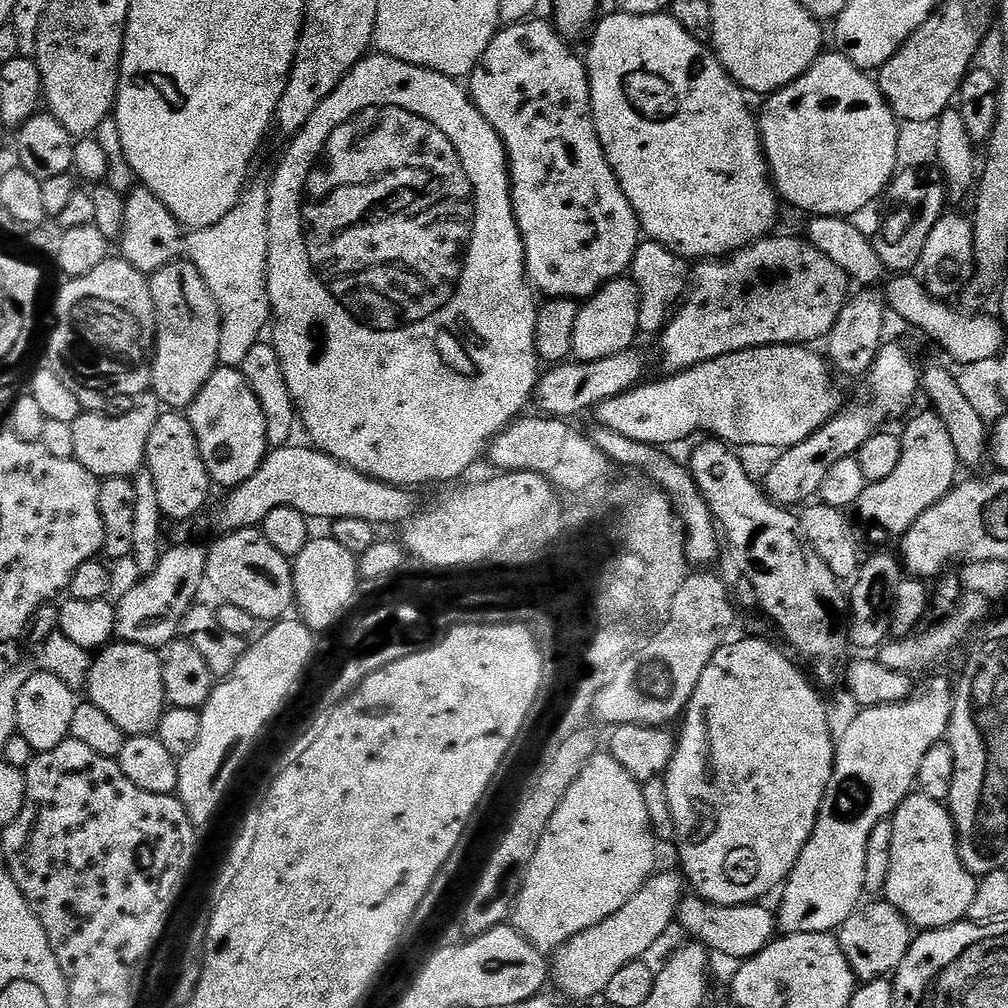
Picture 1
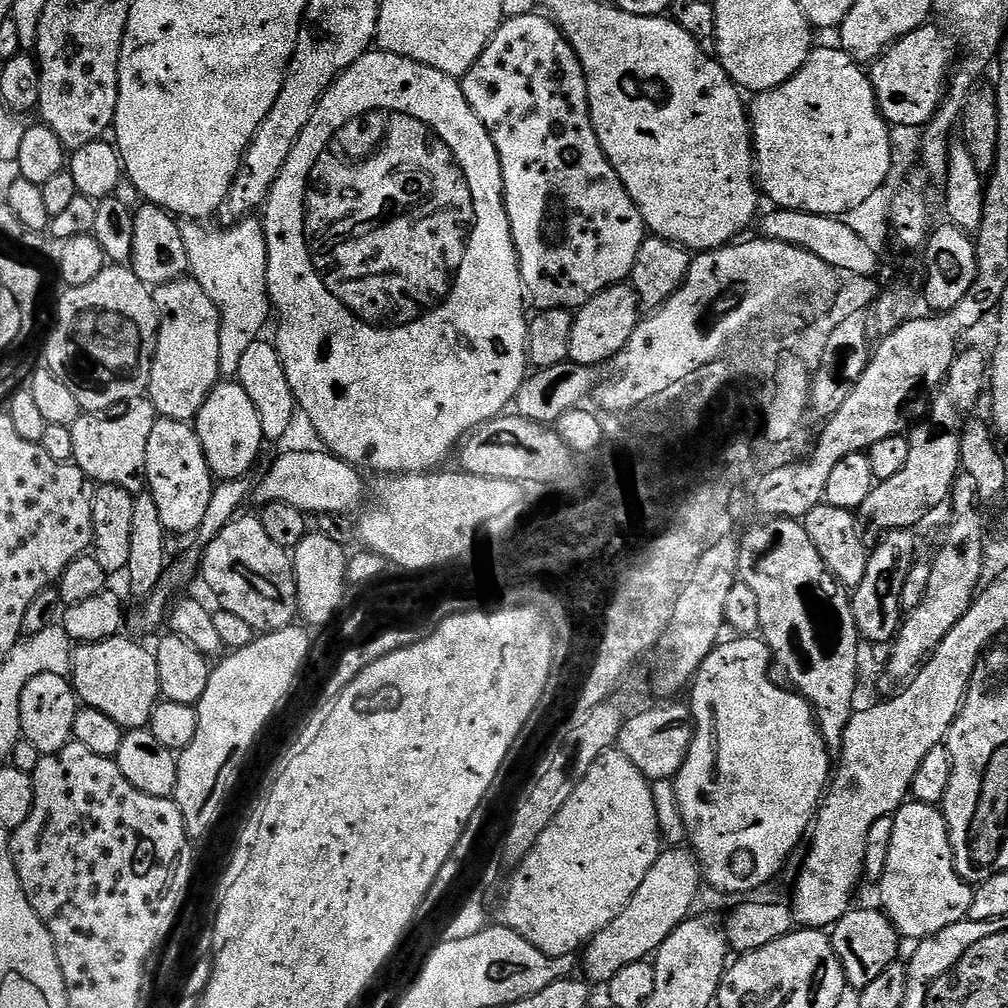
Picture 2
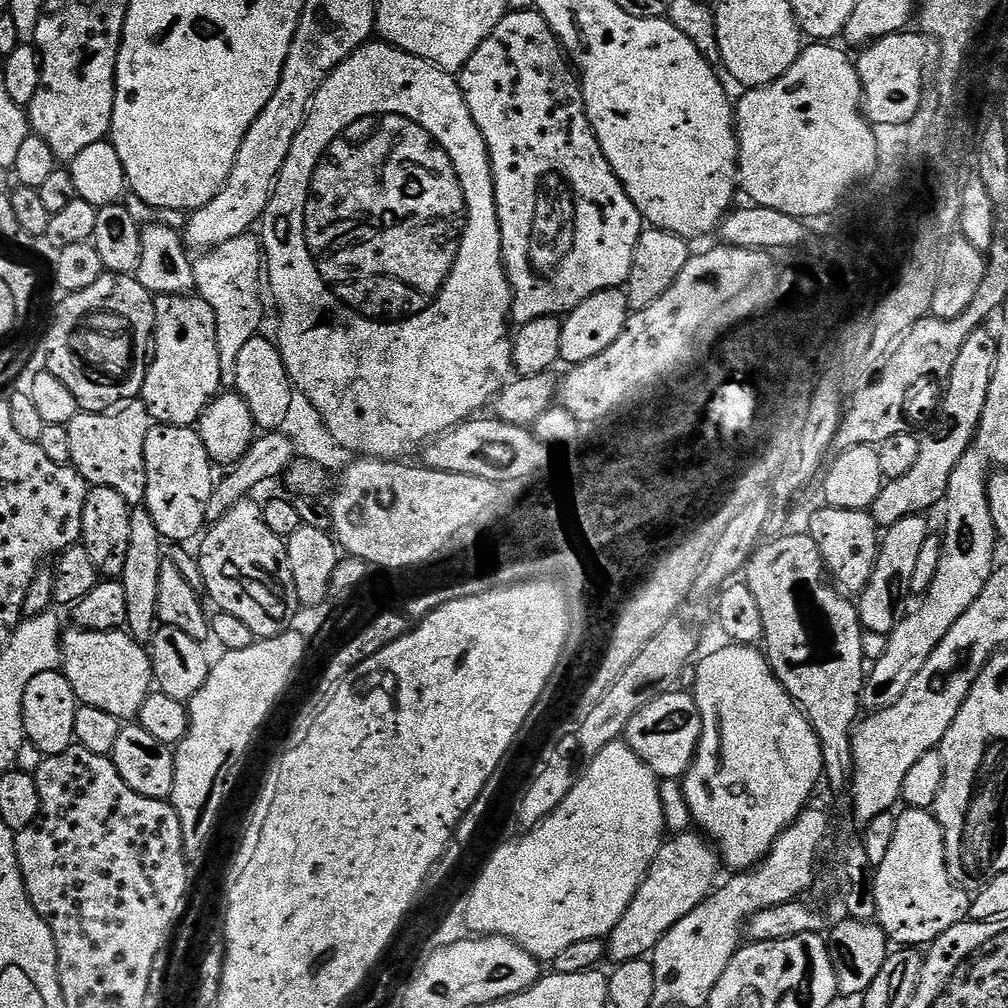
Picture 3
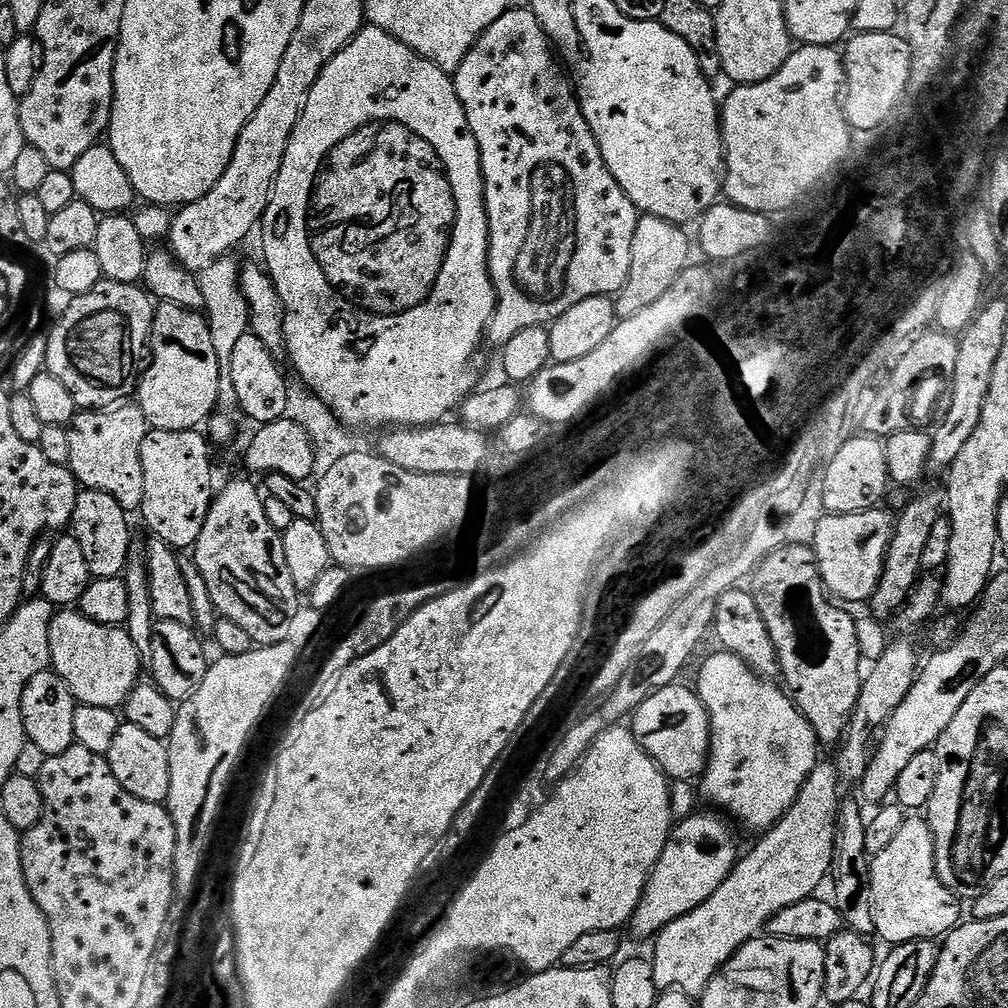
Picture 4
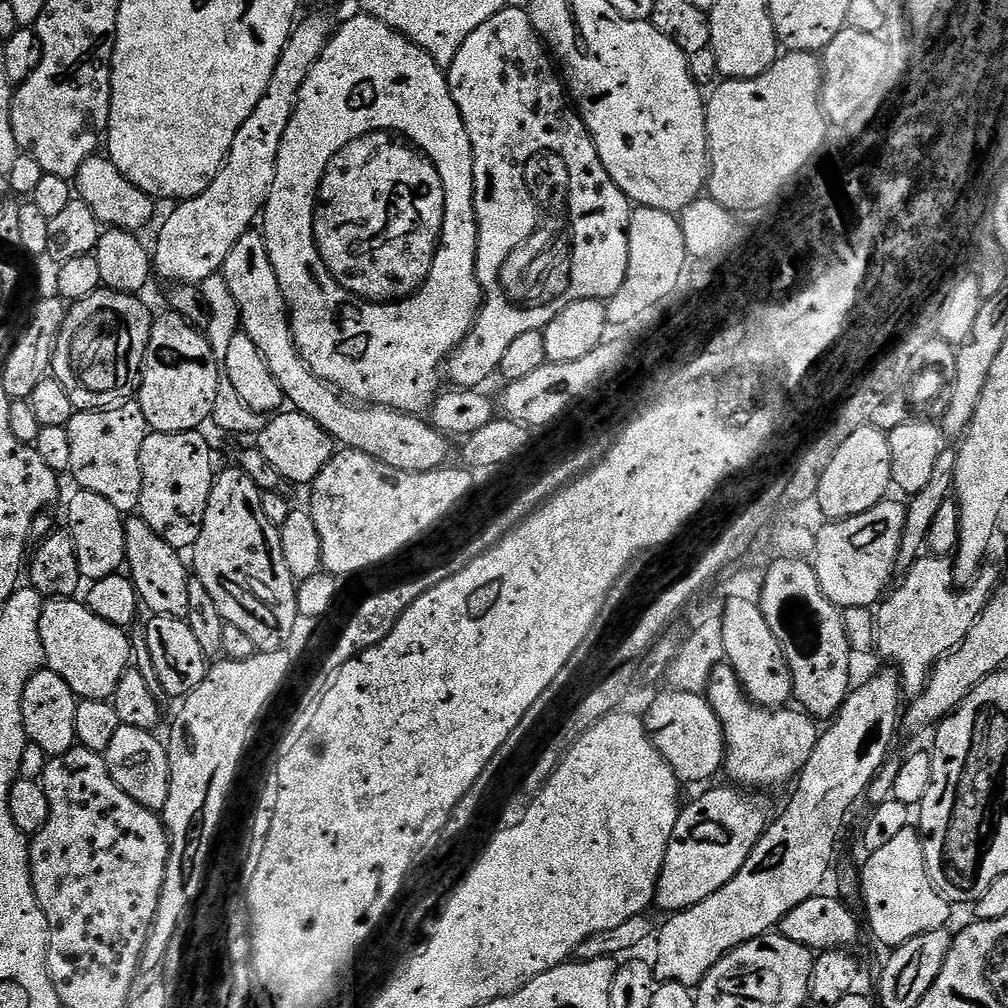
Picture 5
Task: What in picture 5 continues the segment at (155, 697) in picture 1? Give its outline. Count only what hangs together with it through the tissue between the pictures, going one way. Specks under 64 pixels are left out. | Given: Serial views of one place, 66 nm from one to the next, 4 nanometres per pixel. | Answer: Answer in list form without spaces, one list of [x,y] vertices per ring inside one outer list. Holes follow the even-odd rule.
[[[52,598],[45,603],[40,619],[42,634],[42,650],[47,671],[58,674],[66,686],[80,700],[111,701],[112,695],[118,690],[118,682],[122,682],[122,674],[127,672],[132,659],[132,642],[125,629],[106,622],[106,618],[98,618],[88,609],[87,603],[76,598]]]

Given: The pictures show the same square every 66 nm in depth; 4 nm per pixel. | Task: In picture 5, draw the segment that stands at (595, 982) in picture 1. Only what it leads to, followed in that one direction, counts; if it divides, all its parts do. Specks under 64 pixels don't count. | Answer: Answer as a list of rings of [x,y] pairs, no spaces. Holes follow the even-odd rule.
[[[727,787],[701,791],[680,809],[656,887],[654,904],[664,914],[684,912],[690,906],[698,906],[698,902],[706,902],[714,890],[722,890],[742,870],[746,858],[750,858],[754,846],[768,829],[767,806],[752,798],[751,791]]]

